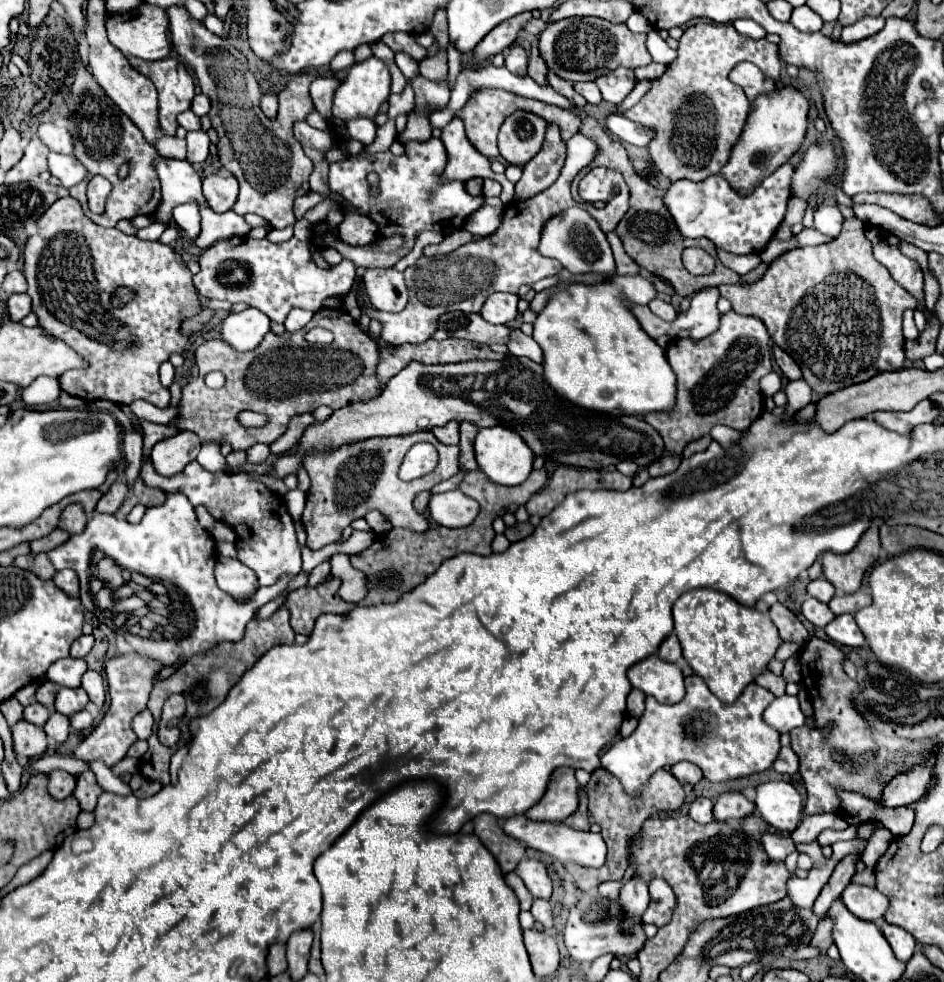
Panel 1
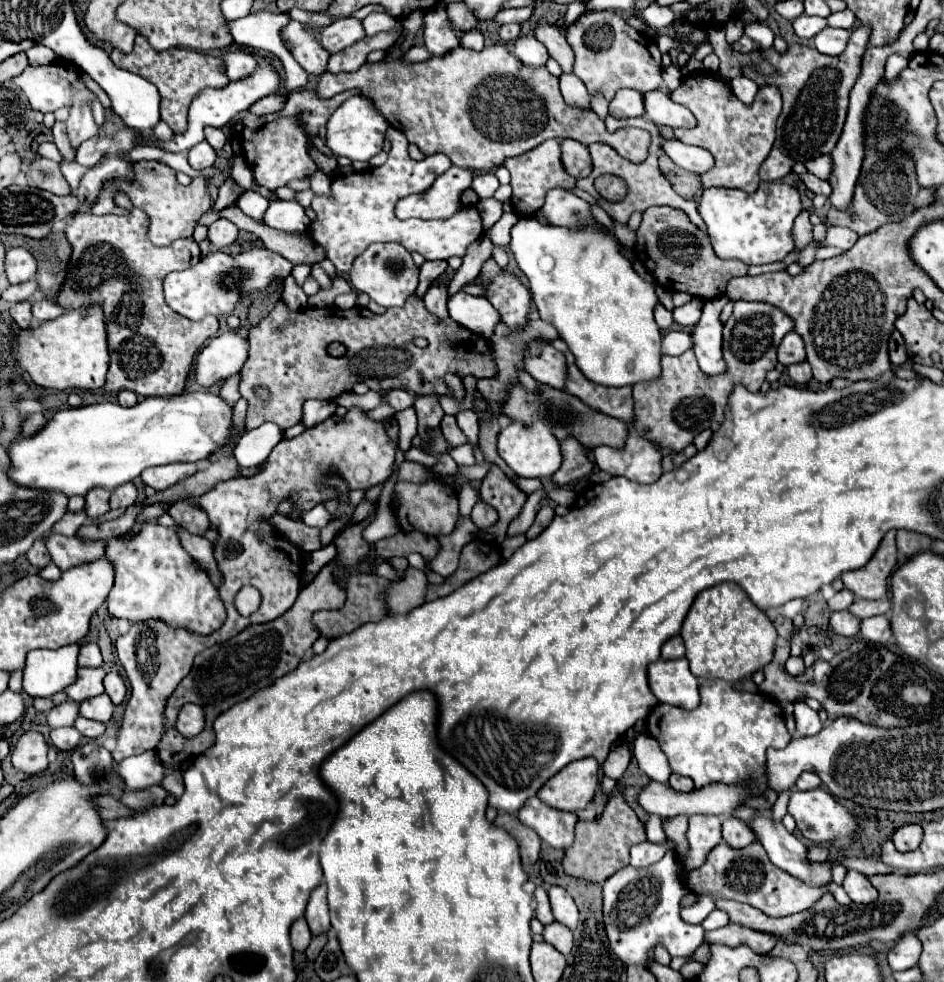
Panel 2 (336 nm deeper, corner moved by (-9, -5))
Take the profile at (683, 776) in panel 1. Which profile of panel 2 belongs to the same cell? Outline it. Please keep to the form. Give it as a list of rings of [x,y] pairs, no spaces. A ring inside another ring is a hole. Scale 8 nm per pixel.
[[[671,775],[669,779],[669,785],[675,789],[675,791],[693,791],[693,781],[689,777],[681,777],[681,775]]]

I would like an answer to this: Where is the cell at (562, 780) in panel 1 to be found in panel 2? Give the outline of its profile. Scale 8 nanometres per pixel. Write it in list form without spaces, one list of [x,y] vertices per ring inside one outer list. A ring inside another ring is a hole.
[[[579,759],[551,777],[539,791],[539,799],[559,811],[585,809],[599,785],[599,763],[595,759]]]

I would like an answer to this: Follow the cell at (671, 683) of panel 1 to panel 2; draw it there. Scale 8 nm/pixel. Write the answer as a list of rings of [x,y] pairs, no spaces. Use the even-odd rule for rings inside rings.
[[[685,657],[675,661],[655,661],[649,665],[649,687],[659,703],[669,703],[683,709],[699,705],[699,679],[689,671]]]

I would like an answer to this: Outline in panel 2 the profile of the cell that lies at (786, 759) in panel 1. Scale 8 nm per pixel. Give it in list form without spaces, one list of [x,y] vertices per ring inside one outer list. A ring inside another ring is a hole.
[[[801,773],[797,779],[797,789],[807,791],[807,789],[817,789],[821,785],[821,779],[815,773]]]

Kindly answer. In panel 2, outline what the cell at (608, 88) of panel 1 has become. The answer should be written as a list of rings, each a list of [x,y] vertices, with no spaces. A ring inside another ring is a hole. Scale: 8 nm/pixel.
[[[647,91],[643,93],[643,105],[645,105],[645,117],[649,117],[657,125],[669,125],[669,127],[695,127],[695,117],[691,111],[679,103],[673,103],[671,97],[661,91]]]

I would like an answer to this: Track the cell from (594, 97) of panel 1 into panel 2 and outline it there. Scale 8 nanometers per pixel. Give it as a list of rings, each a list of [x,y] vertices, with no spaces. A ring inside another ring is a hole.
[[[623,89],[615,93],[615,99],[609,103],[609,113],[617,119],[639,117],[643,115],[643,95],[633,89]]]

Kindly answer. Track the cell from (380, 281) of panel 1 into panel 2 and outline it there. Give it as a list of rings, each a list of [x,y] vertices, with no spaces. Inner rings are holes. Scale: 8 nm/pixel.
[[[373,243],[355,259],[349,281],[357,291],[367,293],[371,301],[383,307],[403,307],[403,303],[415,293],[419,283],[419,267],[399,243]]]

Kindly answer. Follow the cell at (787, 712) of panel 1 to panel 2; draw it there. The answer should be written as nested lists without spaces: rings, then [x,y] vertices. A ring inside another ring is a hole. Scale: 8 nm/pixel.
[[[803,701],[795,703],[795,723],[797,723],[799,735],[815,735],[823,729],[823,723],[821,723],[817,711],[813,711]]]

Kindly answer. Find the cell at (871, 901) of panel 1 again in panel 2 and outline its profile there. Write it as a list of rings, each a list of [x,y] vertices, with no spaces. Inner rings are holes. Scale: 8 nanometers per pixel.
[[[847,871],[845,881],[843,881],[843,889],[847,891],[847,895],[851,897],[853,903],[873,903],[877,901],[877,889],[869,883],[869,879],[863,873],[857,871]]]

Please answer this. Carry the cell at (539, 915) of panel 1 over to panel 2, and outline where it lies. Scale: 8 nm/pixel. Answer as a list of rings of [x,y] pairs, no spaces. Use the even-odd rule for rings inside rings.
[[[553,921],[549,925],[545,925],[543,929],[543,939],[547,943],[551,943],[557,951],[561,951],[563,955],[569,955],[571,947],[573,947],[573,931],[569,927],[563,927],[561,923]]]

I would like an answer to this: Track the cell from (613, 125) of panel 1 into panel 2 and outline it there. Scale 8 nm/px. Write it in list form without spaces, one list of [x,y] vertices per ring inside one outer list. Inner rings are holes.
[[[663,139],[663,151],[685,171],[703,173],[713,165],[713,155],[709,151],[695,145],[685,145],[679,139]]]

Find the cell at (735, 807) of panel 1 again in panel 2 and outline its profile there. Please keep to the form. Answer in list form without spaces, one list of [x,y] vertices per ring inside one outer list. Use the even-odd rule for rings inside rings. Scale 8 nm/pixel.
[[[727,817],[723,821],[723,839],[735,847],[735,849],[741,849],[741,847],[747,847],[749,843],[755,841],[755,833],[751,831],[751,827],[737,819],[737,817]]]

